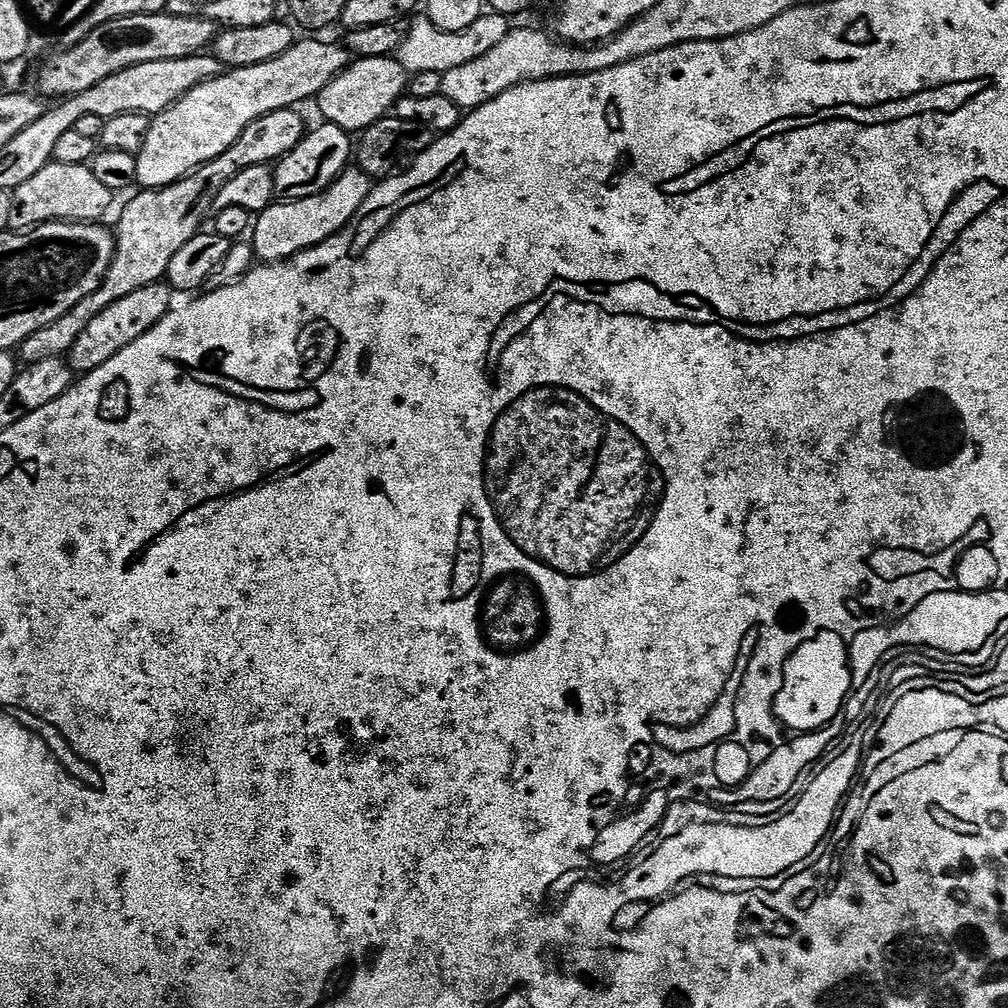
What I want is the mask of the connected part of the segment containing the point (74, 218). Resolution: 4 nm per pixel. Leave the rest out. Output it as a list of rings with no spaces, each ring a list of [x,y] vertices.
[[[55,162],[42,166],[34,178],[22,182],[22,186],[11,189],[12,209],[9,229],[27,230],[37,224],[49,224],[51,220],[69,222],[100,222],[105,218],[108,207],[114,200],[114,193],[92,172],[88,164],[66,166]]]

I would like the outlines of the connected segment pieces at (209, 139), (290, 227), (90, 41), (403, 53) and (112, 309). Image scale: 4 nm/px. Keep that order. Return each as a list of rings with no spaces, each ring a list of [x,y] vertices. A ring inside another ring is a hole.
[[[297,39],[286,50],[286,54],[278,54],[270,62],[262,62],[258,66],[246,66],[245,68],[234,68],[221,71],[220,75],[213,80],[202,82],[194,86],[178,102],[174,102],[164,112],[152,117],[152,125],[146,134],[146,140],[142,142],[140,152],[136,157],[136,184],[141,189],[151,190],[154,188],[165,188],[174,182],[178,182],[189,172],[196,171],[206,162],[218,158],[262,114],[270,114],[274,110],[282,110],[293,106],[300,106],[303,100],[319,97],[321,90],[330,83],[339,72],[343,72],[350,63],[350,53],[347,47],[336,44],[327,44],[324,40],[300,40]]]
[[[349,166],[329,188],[310,198],[269,204],[265,212],[255,217],[250,228],[250,243],[252,249],[256,251],[256,260],[260,262],[288,260],[302,250],[318,246],[335,232],[341,232],[350,222],[350,218],[358,214],[358,206],[366,202],[373,187],[373,177],[368,176],[358,166]]]
[[[166,11],[149,16],[127,16],[98,26],[73,48],[56,52],[40,68],[36,76],[39,95],[44,98],[67,98],[98,86],[110,74],[138,66],[142,62],[166,62],[166,58],[199,56],[216,42],[218,25],[203,14],[178,17]]]
[[[494,11],[480,15],[473,24],[466,26],[466,30],[461,32],[438,30],[438,26],[434,26],[434,22],[430,22],[424,14],[417,15],[412,22],[413,24],[403,33],[400,46],[394,53],[394,59],[409,74],[422,74],[426,70],[434,70],[443,74],[454,70],[454,66],[474,62],[474,58],[482,58],[486,50],[498,46],[498,42],[502,42],[502,38],[510,30],[509,17]]]
[[[161,282],[142,286],[134,290],[134,294],[126,294],[126,298],[118,298],[118,302],[110,302],[110,306],[94,314],[94,318],[86,322],[82,334],[78,334],[72,348],[66,353],[68,367],[73,373],[83,374],[98,370],[102,362],[110,362],[110,358],[114,358],[118,350],[126,350],[130,342],[138,342],[138,338],[142,338],[146,330],[158,326],[158,322],[166,318],[166,314],[174,307],[172,296],[174,297],[173,289],[167,283]]]

